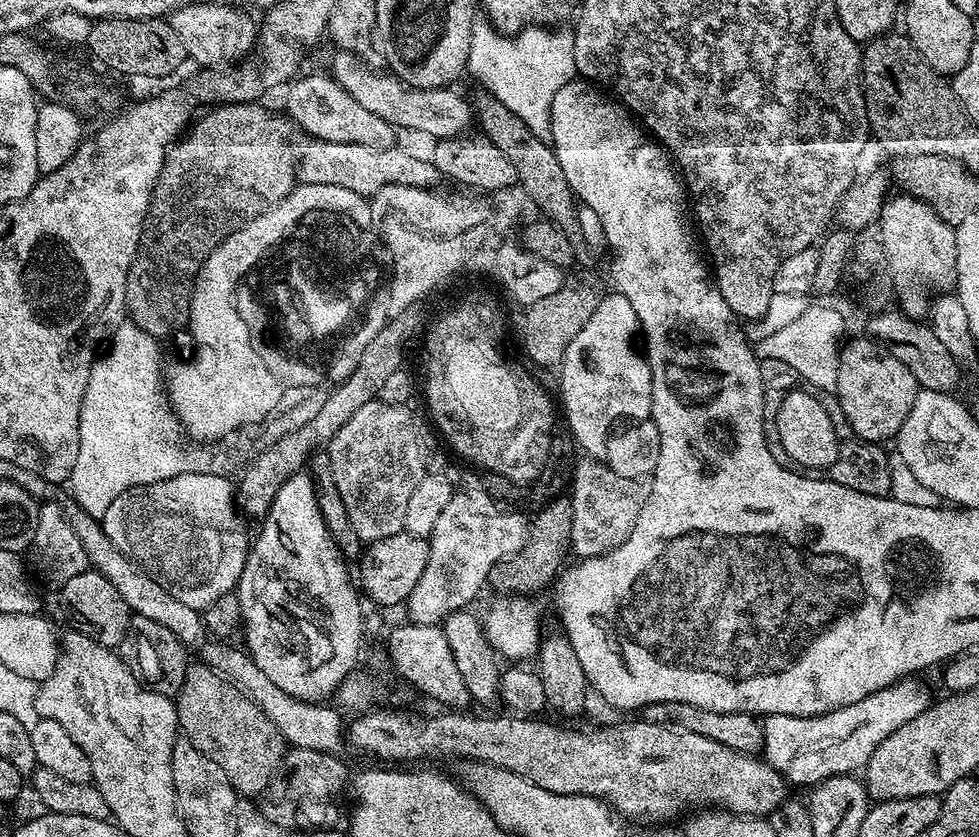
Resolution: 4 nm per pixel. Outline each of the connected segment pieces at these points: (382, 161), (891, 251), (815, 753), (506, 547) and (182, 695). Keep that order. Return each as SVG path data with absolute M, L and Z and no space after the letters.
M307 141L308 149L298 156L298 180L301 184L325 183L344 186L355 194L371 198L375 192L387 184L401 184L415 188L432 188L441 183L440 172L432 165L431 159L415 156L401 146L390 148L370 148L350 142Z
M899 194L887 201L884 207L880 209L880 219L878 229L880 228L881 236L878 236L878 243L884 247L884 262L889 269L896 268L896 276L902 283L908 284L904 288L904 293L900 296L899 307L904 315L913 318L920 318L929 311L930 296L924 293L924 288L940 288L936 290L948 290L956 282L956 263L958 262L958 242L956 241L955 227L942 218L922 200L917 200L914 196Z
M904 687L883 688L862 698L862 702L842 706L821 716L778 714L763 717L763 759L789 785L815 786L831 776L859 773L868 763L870 754L882 746L898 726L906 726L910 718L918 718L918 714L928 708L930 697L922 689Z
M453 494L446 502L446 510L442 510L432 535L427 537L426 570L422 570L422 578L418 578L406 601L411 623L440 624L451 612L467 609L471 605L468 603L486 588L494 565L524 545L529 517L516 510L508 511L512 512L483 512L460 494Z
M203 662L189 663L184 685L174 703L176 723L183 739L191 742L194 750L202 750L210 762L222 766L222 774L226 774L237 794L259 797L284 760L286 741L278 726L258 710L237 684L230 683Z

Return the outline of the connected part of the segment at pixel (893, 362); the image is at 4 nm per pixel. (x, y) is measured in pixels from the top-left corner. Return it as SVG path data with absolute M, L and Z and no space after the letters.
M871 338L863 339L847 341L841 347L834 395L854 435L864 442L885 442L891 436L899 437L902 422L916 401L918 385L914 374L894 354Z

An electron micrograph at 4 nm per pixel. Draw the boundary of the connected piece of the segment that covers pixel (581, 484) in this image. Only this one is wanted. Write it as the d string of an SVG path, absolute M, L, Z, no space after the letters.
M596 458L577 459L572 469L570 481L570 499L572 502L572 543L570 545L577 557L605 556L613 552L626 538L630 538L630 530L634 522L638 522L638 514L646 502L650 491L647 479L631 480L618 478L608 470L607 463Z

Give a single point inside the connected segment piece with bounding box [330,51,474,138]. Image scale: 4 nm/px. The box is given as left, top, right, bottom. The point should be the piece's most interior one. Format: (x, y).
(439, 112)

